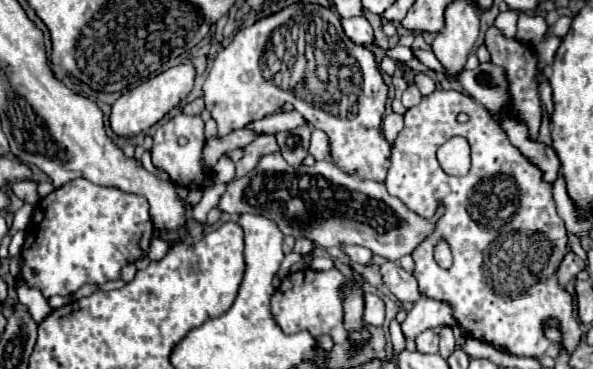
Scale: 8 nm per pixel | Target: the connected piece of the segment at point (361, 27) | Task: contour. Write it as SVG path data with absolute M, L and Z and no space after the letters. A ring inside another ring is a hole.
M350 17L350 19L342 19L342 27L344 33L358 45L370 45L374 41L372 35L372 25L368 23L366 17Z

